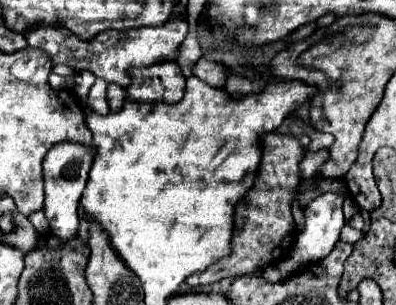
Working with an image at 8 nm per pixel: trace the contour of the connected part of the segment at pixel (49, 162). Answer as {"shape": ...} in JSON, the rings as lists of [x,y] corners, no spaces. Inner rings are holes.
{"shape":[[[65,142],[53,146],[49,150],[49,154],[45,156],[45,162],[43,162],[43,176],[45,176],[45,206],[43,206],[43,212],[47,216],[51,234],[65,244],[69,240],[77,238],[77,230],[79,230],[77,206],[79,206],[79,198],[83,194],[91,164],[93,164],[91,148],[77,146],[77,144],[65,144]]]}

